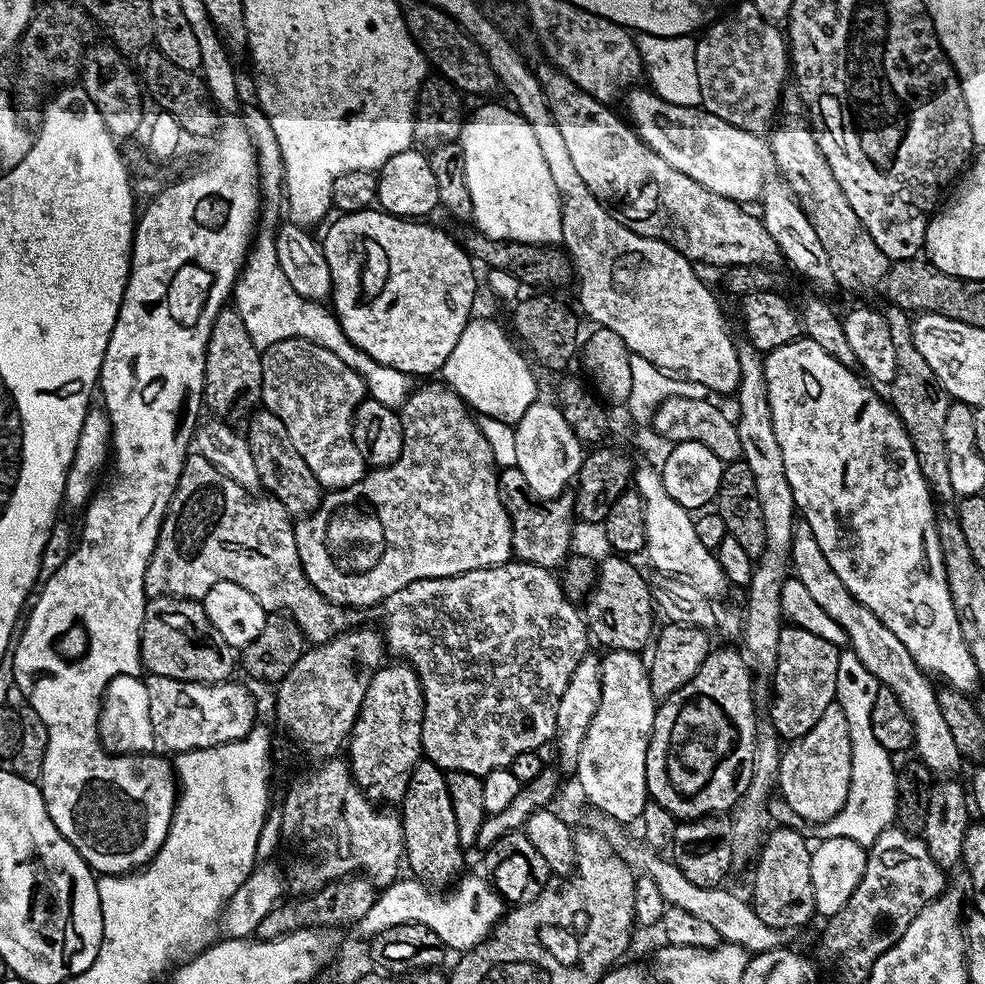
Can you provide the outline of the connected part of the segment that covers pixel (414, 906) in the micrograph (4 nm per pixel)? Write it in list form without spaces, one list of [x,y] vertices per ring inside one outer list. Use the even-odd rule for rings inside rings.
[[[461,875],[455,881],[456,889],[449,896],[439,896],[436,893],[439,891],[433,890],[429,885],[415,878],[397,879],[395,884],[383,889],[377,895],[374,906],[370,906],[370,911],[360,919],[358,931],[361,934],[359,935],[371,938],[382,930],[390,930],[390,926],[421,924],[434,930],[434,934],[438,934],[445,949],[467,950],[478,946],[492,933],[492,929],[496,927],[500,917],[506,911],[506,904],[500,893],[483,875],[481,876]]]

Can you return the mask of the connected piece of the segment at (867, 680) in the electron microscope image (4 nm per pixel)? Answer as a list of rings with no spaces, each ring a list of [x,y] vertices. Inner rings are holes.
[[[851,650],[841,651],[840,661],[838,662],[838,674],[836,675],[836,699],[835,703],[839,704],[842,714],[846,718],[846,726],[850,730],[850,746],[852,747],[852,769],[850,770],[850,786],[848,787],[848,797],[842,806],[842,810],[838,810],[838,814],[834,814],[834,818],[830,818],[826,823],[819,825],[818,834],[820,840],[828,840],[829,838],[850,838],[854,842],[871,846],[878,838],[878,834],[882,834],[882,830],[893,827],[896,820],[896,774],[897,765],[892,765],[893,757],[882,746],[878,746],[878,738],[874,738],[874,729],[870,727],[870,710],[874,710],[874,694],[878,694],[878,690],[882,685],[876,681],[874,674],[870,674],[870,670],[866,670],[862,666],[862,662],[857,658]]]

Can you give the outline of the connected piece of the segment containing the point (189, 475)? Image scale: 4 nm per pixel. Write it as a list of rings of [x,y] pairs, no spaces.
[[[199,454],[188,455],[184,459],[178,486],[172,495],[172,505],[164,515],[154,554],[146,566],[145,597],[184,596],[188,600],[200,600],[208,593],[210,586],[218,582],[238,582],[242,590],[250,590],[250,594],[258,598],[265,612],[285,612],[292,616],[304,632],[305,641],[313,645],[324,644],[341,632],[349,631],[357,623],[357,613],[345,605],[332,604],[317,588],[312,587],[298,558],[293,517],[289,516],[282,502],[273,500],[267,494],[261,497],[260,501],[252,500],[256,498],[249,495],[238,482],[232,481],[226,473],[215,468],[206,458]]]

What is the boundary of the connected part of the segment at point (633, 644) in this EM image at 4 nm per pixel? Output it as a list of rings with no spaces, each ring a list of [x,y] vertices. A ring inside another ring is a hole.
[[[608,554],[608,557],[598,564],[594,587],[587,597],[588,605],[583,605],[582,615],[595,643],[597,640],[598,643],[605,644],[605,649],[614,652],[626,650],[643,653],[654,636],[654,592],[649,581],[647,584],[643,574],[628,560],[631,559],[620,554]]]

